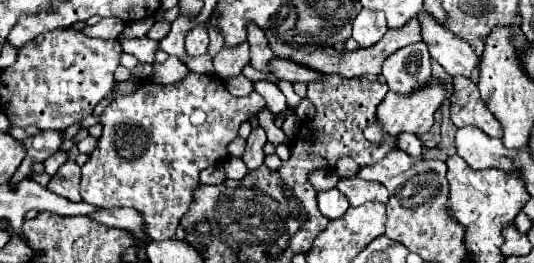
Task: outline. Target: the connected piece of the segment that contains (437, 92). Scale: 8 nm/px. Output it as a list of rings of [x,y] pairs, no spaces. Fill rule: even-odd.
[[[435,78],[425,88],[421,88],[421,92],[413,92],[413,96],[397,96],[395,92],[387,92],[383,104],[377,108],[377,122],[369,124],[363,130],[365,138],[373,144],[381,144],[385,140],[385,136],[391,136],[393,140],[397,140],[399,134],[403,134],[403,132],[409,132],[415,136],[429,132],[429,128],[433,126],[433,114],[445,100],[445,94],[447,94],[445,84]]]

